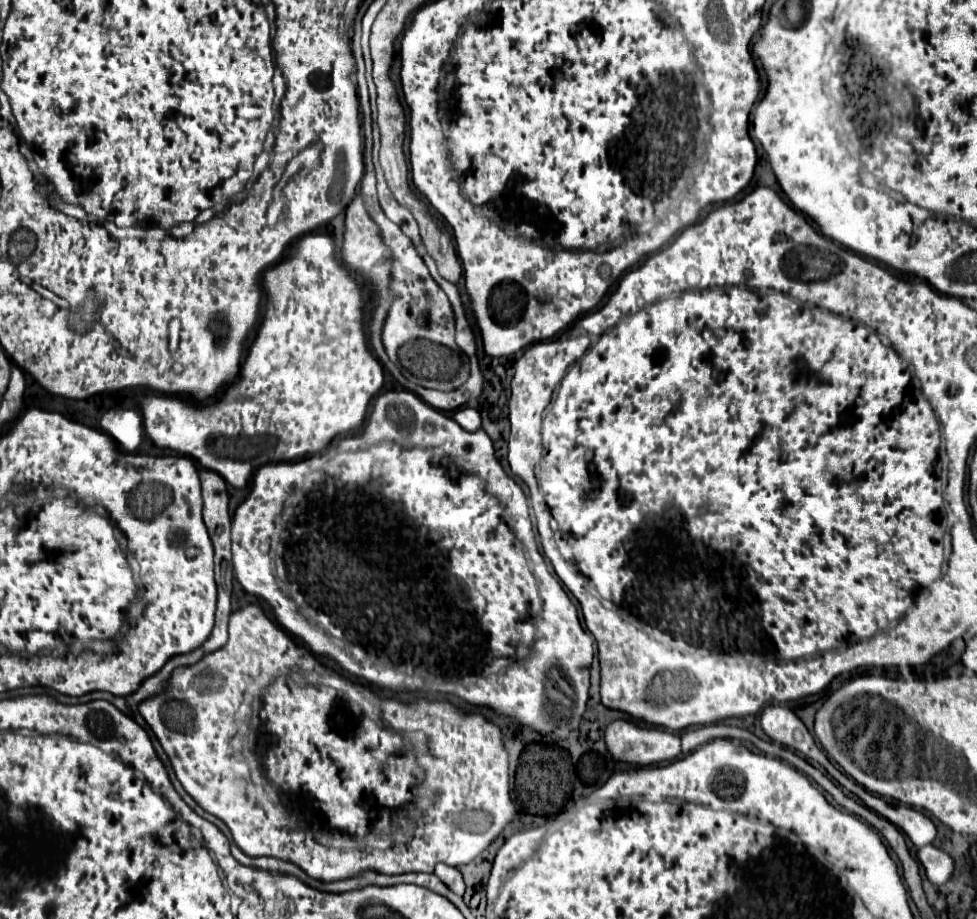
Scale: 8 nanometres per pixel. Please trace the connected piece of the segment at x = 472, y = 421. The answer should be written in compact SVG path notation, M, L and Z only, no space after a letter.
M460 408L460 410L456 410L454 412L454 416L452 416L464 430L478 430L480 428L480 414L474 410L474 408Z

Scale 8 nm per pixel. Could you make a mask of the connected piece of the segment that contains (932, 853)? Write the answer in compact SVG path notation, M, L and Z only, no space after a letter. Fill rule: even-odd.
M928 844L918 848L918 860L924 866L926 878L934 884L934 886L942 886L950 880L952 872L954 872L954 860L940 848Z

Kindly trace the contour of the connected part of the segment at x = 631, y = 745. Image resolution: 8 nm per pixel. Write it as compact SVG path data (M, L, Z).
M616 720L606 728L604 742L608 746L608 754L616 762L624 762L630 766L652 766L658 762L670 762L680 756L680 738L674 732L638 726L628 720Z

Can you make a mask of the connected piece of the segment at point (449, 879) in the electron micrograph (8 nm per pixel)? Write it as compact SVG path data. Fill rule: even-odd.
M438 864L436 868L434 868L434 874L454 892L454 894L458 894L458 896L462 896L464 894L464 880L462 880L462 874L456 870L456 868L452 868L452 866L448 866L448 864Z

